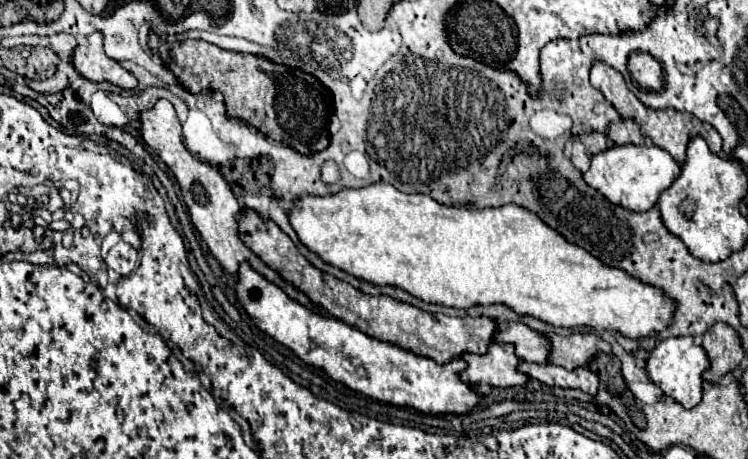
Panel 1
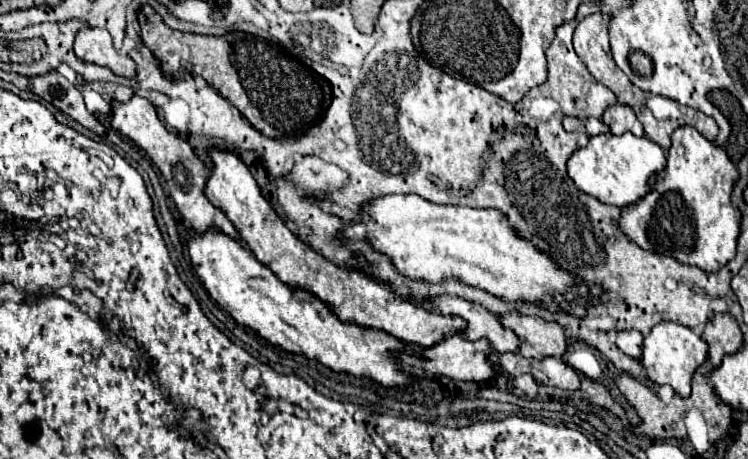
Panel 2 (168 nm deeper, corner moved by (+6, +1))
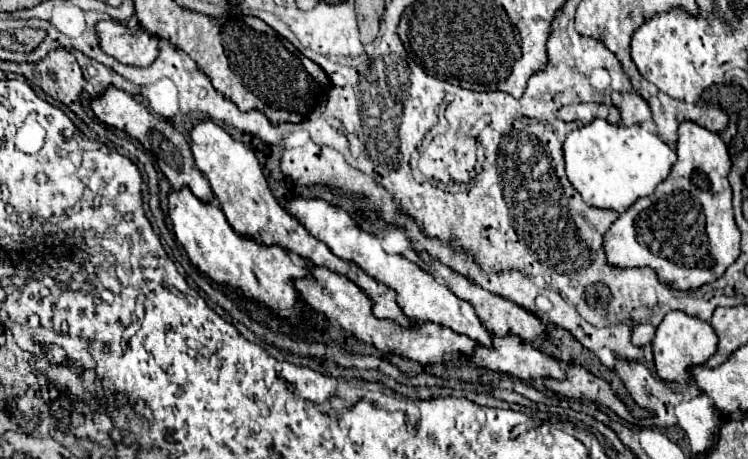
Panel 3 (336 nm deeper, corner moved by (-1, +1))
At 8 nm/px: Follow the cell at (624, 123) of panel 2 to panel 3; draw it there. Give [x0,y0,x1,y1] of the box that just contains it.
[612,92,652,126]

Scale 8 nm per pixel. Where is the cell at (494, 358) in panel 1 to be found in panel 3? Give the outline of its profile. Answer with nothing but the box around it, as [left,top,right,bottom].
[294,266,476,364]

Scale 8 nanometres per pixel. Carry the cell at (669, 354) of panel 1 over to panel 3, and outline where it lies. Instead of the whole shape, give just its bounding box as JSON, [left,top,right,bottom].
[652,310,718,382]

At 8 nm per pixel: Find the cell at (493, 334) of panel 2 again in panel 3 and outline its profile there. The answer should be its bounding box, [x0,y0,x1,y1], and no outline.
[288,196,492,346]

